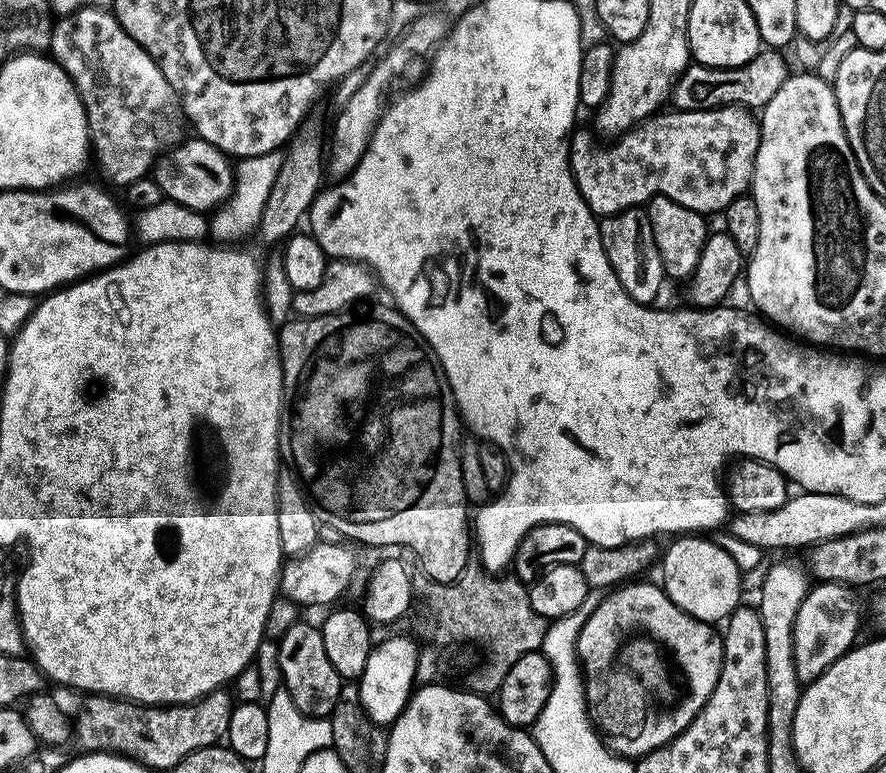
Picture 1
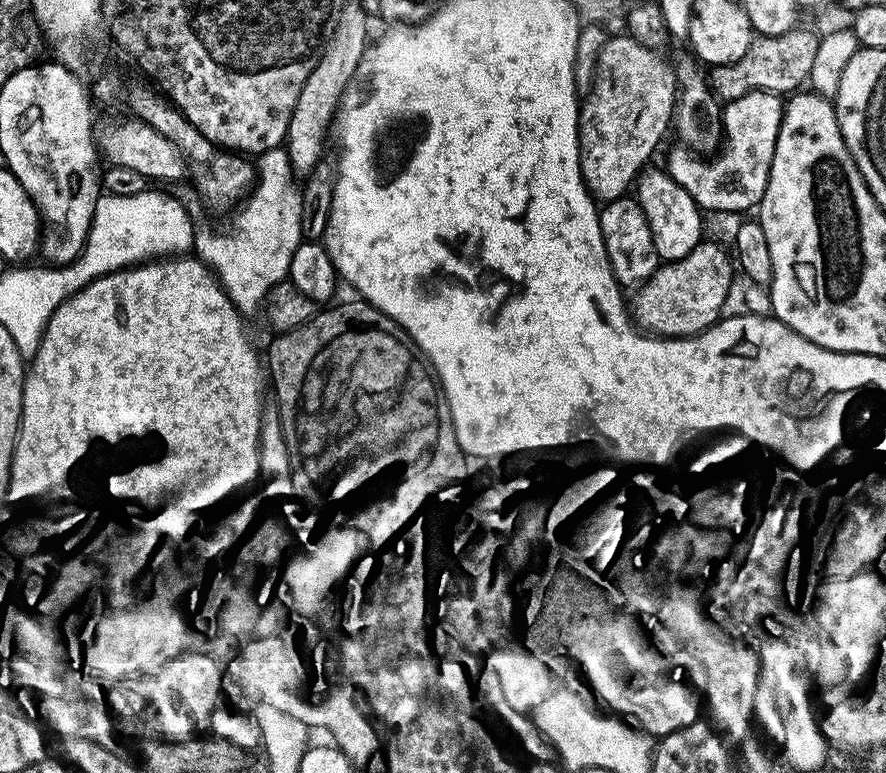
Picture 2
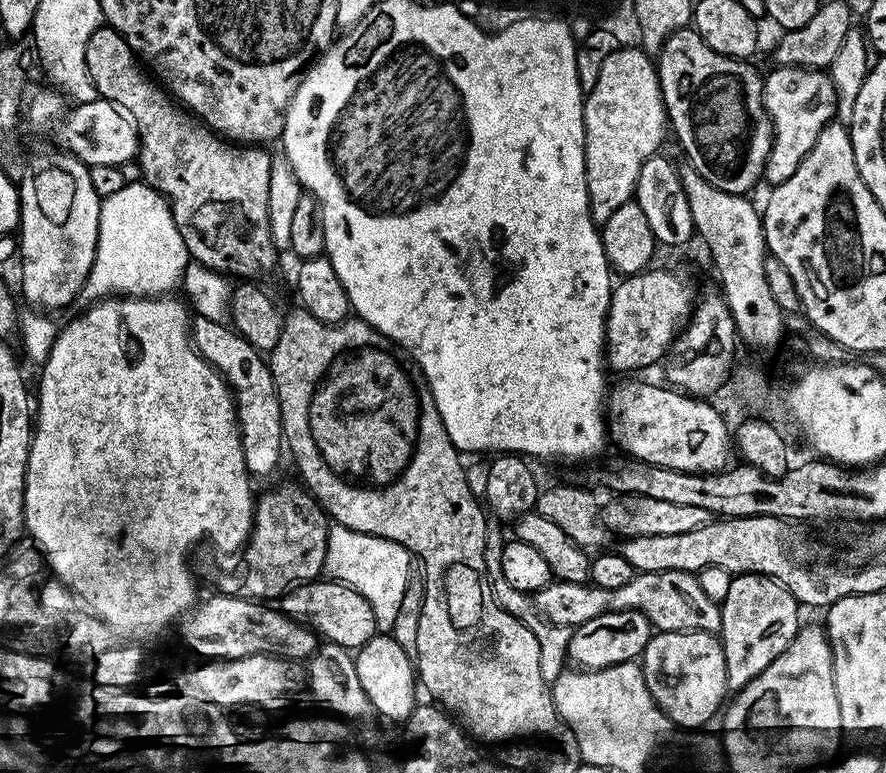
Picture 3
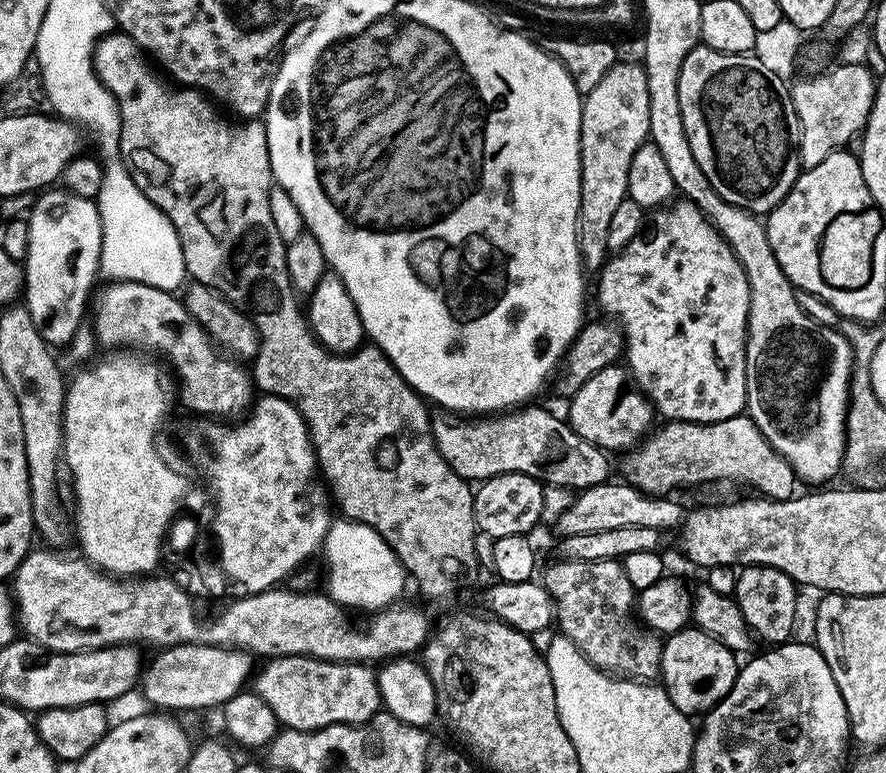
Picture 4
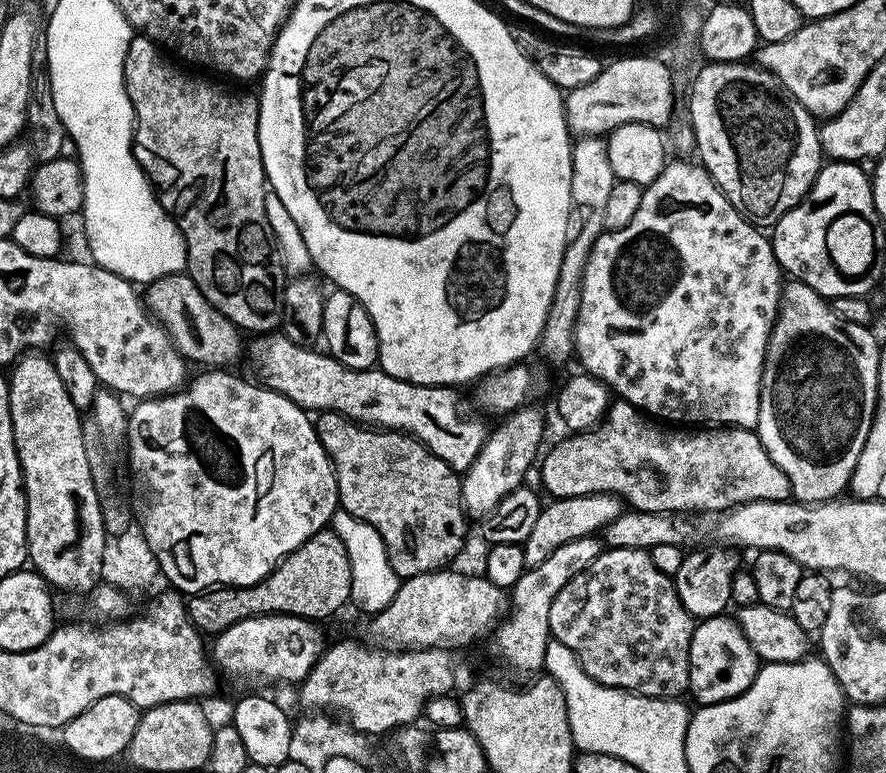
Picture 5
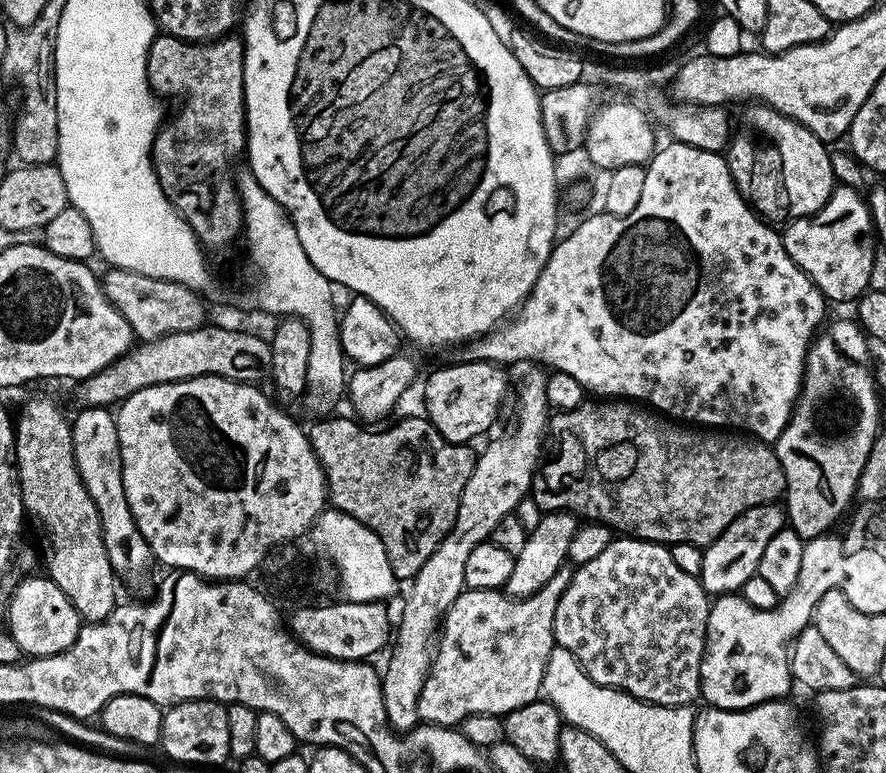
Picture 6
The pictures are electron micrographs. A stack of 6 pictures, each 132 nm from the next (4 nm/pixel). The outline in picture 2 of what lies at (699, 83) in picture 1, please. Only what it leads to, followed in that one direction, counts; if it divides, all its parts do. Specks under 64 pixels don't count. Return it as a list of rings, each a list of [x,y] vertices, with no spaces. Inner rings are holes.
[[[803,26],[791,28],[786,34],[760,36],[753,39],[750,50],[746,50],[746,54],[742,54],[742,58],[738,58],[738,62],[715,65],[708,74],[709,85],[717,97],[724,102],[742,98],[747,92],[795,93],[809,83],[809,76],[813,69],[814,57],[817,56],[820,39],[821,37],[815,31],[807,32]]]

